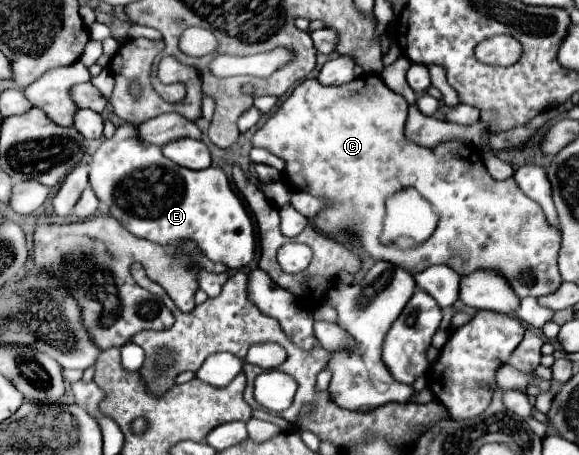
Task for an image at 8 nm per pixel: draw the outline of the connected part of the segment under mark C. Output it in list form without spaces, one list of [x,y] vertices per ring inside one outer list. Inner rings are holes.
[[[378,75],[358,77],[342,87],[324,87],[318,79],[302,81],[280,109],[256,131],[254,147],[264,147],[286,161],[286,179],[292,189],[308,191],[324,199],[328,205],[316,215],[314,225],[330,237],[340,231],[354,233],[376,261],[390,261],[412,273],[424,271],[430,265],[448,265],[460,275],[476,269],[498,269],[514,287],[518,297],[542,297],[554,293],[562,285],[558,271],[560,233],[554,231],[532,199],[528,199],[514,179],[494,181],[480,157],[480,151],[458,141],[442,143],[434,149],[420,147],[402,135],[402,121],[406,123],[408,103],[394,93]],[[402,189],[416,189],[438,215],[438,225],[430,239],[420,245],[382,243],[380,231],[384,221],[384,203]]]

